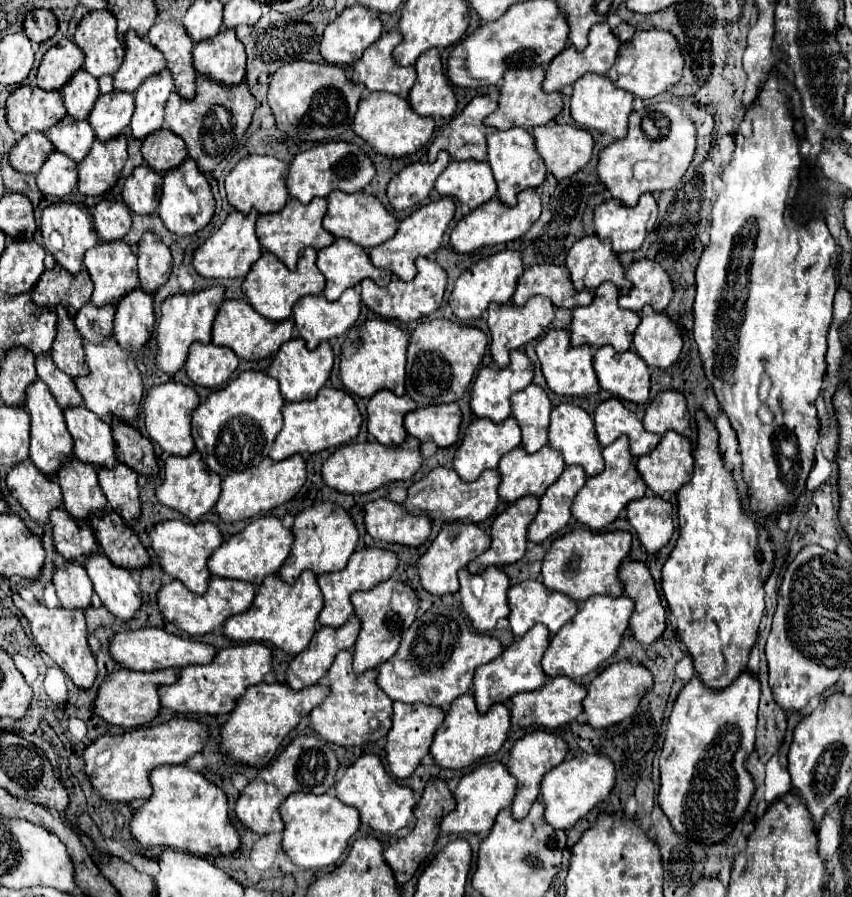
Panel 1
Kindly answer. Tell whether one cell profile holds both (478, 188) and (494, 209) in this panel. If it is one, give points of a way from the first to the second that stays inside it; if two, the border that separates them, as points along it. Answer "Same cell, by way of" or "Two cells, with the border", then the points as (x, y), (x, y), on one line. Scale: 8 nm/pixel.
Two cells, with the border (468, 212), (472, 212), (476, 207), (482, 206), (486, 201), (497, 196)

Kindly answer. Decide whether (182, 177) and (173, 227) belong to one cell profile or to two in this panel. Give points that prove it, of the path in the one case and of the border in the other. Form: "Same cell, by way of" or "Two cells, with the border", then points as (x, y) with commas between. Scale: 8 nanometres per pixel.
Same cell, by way of (175, 201)

